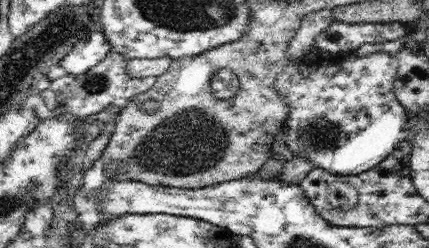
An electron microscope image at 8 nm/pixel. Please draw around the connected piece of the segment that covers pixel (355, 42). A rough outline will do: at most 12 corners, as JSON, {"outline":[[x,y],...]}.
{"outline":[[334,20],[314,39],[332,53],[383,44],[408,33],[400,22]]}

